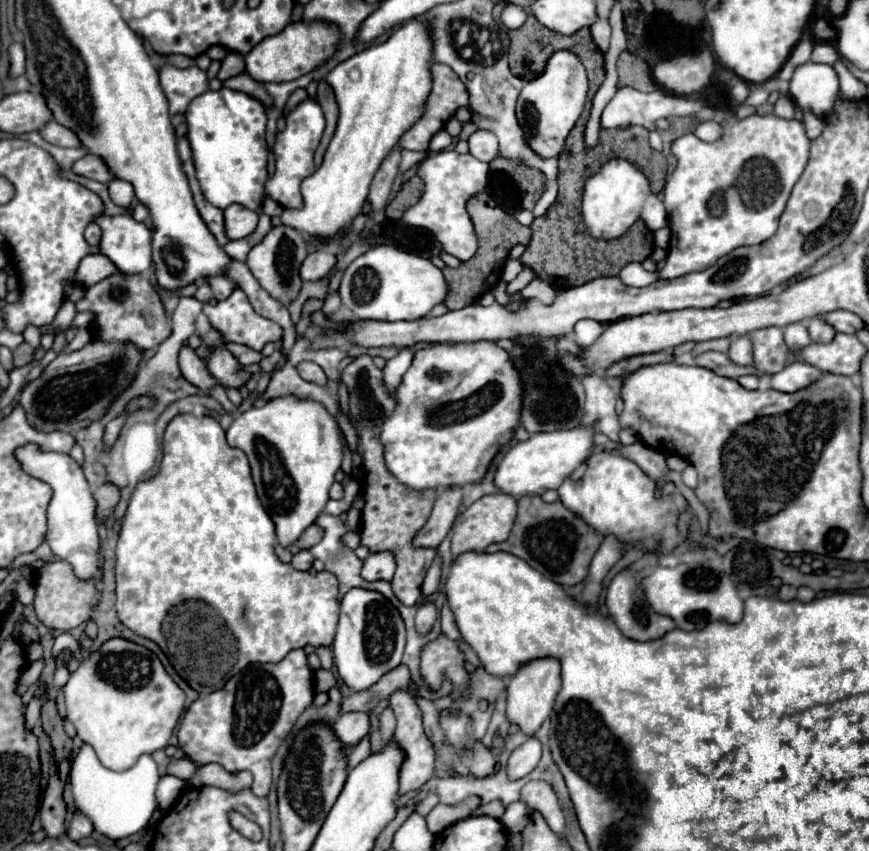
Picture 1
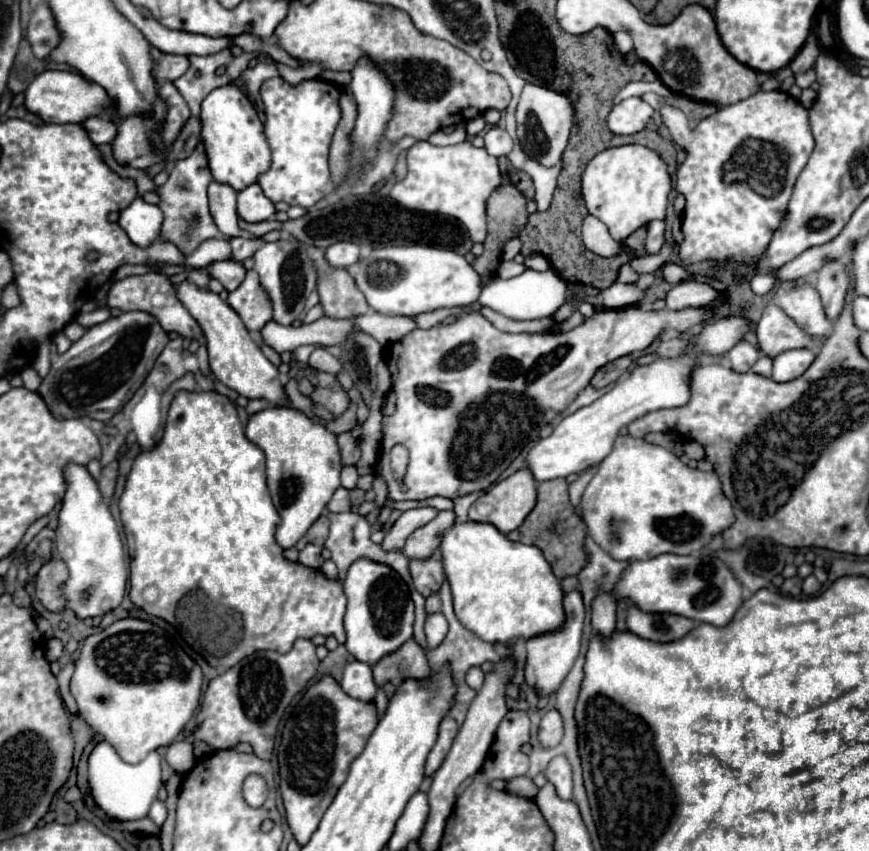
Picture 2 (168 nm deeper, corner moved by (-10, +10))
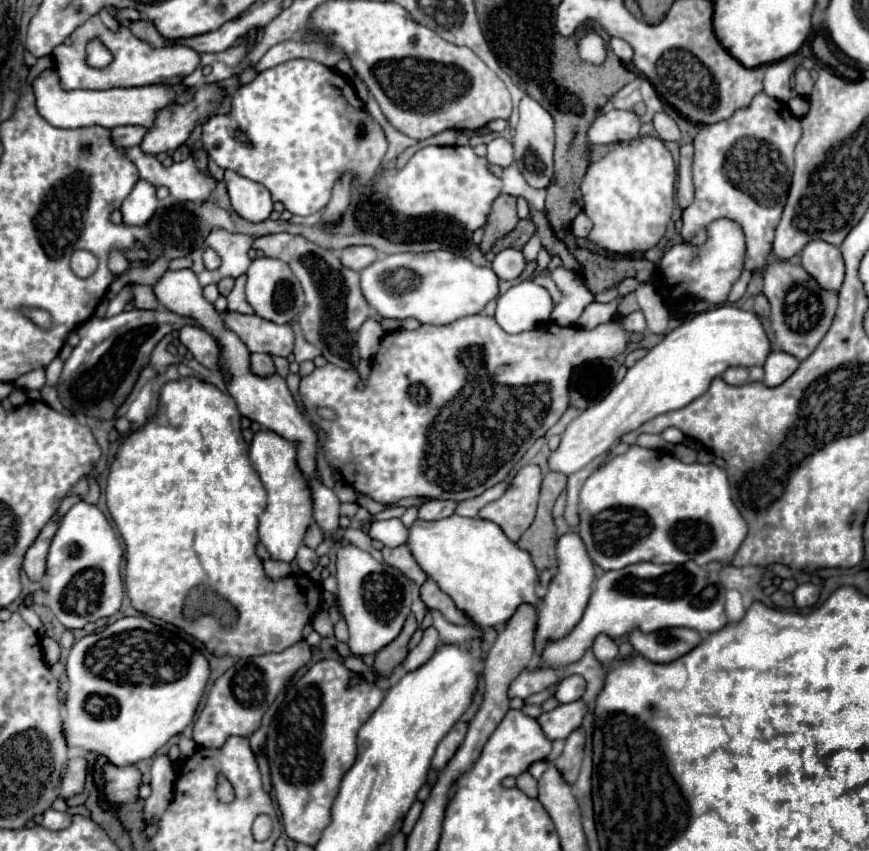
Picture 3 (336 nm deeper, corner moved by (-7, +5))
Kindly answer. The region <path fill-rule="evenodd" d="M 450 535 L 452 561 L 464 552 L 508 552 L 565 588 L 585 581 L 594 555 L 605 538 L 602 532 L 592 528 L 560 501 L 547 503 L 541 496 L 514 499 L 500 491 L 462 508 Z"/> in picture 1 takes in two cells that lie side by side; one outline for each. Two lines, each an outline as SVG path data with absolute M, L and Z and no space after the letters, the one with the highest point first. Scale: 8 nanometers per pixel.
M500 491L479 498L470 507L462 508L450 533L452 561L456 560L464 552L485 553L486 547L490 546L490 544L507 540L510 537L516 516L517 499Z
M541 496L517 499L517 516L510 537L504 542L490 544L485 553L508 552L527 562L542 576L570 588L588 577L591 562L605 535L592 528L581 516L565 508L562 502L547 503Z

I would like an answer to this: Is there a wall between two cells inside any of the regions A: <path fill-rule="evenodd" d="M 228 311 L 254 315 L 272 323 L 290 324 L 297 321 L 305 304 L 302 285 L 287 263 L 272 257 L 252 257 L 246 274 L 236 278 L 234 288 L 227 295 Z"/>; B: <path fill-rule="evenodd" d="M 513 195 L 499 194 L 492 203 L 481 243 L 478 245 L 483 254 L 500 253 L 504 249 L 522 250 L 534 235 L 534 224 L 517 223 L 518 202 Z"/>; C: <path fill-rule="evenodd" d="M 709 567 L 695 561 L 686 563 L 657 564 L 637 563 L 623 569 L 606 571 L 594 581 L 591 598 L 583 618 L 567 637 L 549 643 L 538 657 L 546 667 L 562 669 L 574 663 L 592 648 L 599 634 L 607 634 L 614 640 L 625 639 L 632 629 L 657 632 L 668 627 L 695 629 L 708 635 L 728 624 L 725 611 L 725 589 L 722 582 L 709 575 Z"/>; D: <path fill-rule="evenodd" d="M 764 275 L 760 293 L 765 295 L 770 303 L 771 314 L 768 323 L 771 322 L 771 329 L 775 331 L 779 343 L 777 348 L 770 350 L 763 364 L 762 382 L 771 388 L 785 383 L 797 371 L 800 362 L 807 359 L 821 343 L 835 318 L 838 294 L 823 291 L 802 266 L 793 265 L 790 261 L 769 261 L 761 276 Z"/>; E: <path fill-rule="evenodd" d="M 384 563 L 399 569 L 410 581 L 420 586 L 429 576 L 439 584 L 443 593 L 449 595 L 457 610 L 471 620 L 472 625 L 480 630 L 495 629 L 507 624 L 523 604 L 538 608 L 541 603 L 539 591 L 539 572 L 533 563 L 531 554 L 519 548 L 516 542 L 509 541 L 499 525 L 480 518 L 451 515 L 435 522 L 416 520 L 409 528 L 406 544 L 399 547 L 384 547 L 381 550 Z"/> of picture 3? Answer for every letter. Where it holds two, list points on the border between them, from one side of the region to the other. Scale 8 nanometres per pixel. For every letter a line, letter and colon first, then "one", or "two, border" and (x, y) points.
A: two, border (246, 273), (244, 295), (255, 313)
B: two, border (517, 224), (491, 247), (492, 250)
C: one
D: two, border (776, 348), (789, 352), (799, 362)
E: two, border (406, 543), (416, 562), (428, 575)

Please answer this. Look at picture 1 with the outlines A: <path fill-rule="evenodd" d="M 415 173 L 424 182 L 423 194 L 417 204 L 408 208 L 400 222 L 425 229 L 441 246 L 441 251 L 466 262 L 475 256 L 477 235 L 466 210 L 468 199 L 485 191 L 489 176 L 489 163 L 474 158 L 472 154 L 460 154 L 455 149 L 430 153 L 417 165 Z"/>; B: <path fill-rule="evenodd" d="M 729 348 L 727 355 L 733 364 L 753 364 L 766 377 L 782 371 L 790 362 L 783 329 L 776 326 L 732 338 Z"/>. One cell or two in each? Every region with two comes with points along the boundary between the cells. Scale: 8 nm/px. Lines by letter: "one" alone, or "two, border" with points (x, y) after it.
A: one
B: two, border (749, 335), (752, 343), (753, 363)

